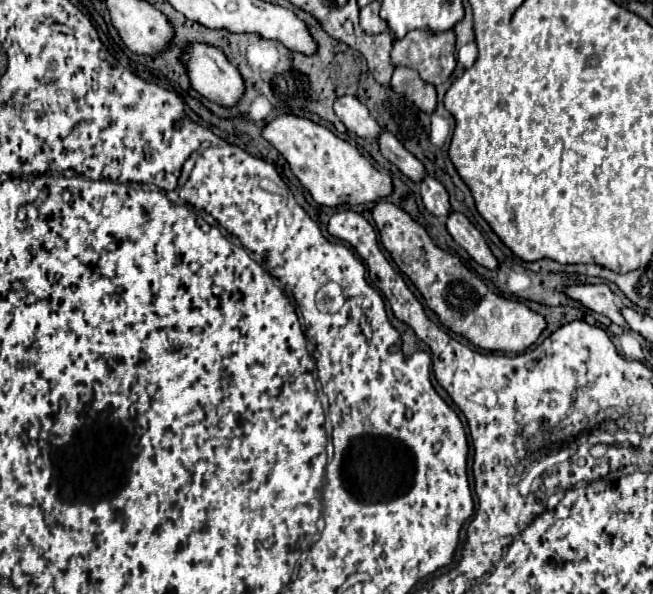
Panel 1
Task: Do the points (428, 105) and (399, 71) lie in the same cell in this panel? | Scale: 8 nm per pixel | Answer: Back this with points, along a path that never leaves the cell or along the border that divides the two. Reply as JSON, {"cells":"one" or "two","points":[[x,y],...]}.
{"cells":"one","points":[[417,88]]}

